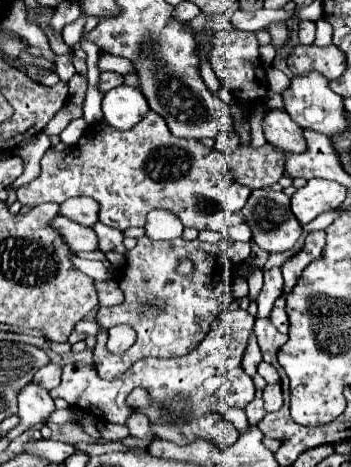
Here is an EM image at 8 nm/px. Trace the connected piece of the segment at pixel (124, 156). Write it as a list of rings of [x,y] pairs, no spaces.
[[[150,110],[138,126],[126,132],[114,130],[104,122],[96,122],[86,128],[76,146],[66,148],[64,152],[48,150],[42,158],[42,174],[30,184],[18,188],[16,194],[18,202],[26,206],[38,206],[42,202],[62,204],[66,198],[72,196],[90,196],[100,204],[98,220],[116,230],[144,226],[146,214],[154,208],[172,210],[184,226],[192,226],[196,230],[218,230],[222,220],[230,214],[224,210],[220,196],[232,182],[234,180],[228,170],[228,158],[224,154],[220,154],[216,148],[206,148],[200,140],[176,138],[168,130],[164,118]]]

